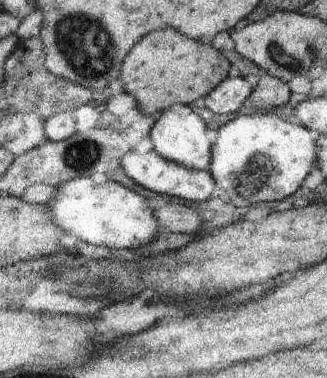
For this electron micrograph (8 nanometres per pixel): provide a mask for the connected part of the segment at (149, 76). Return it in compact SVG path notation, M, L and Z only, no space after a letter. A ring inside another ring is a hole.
M163 29L155 31L145 37L141 43L133 47L133 53L125 59L121 69L121 79L125 83L125 91L137 95L141 101L143 111L155 118L161 111L171 105L188 105L193 107L193 101L199 97L207 97L229 75L231 63L211 45L197 43L185 37L177 29ZM137 65L139 65L139 79L137 81ZM139 83L139 87L137 87ZM157 109L157 111L155 111Z

